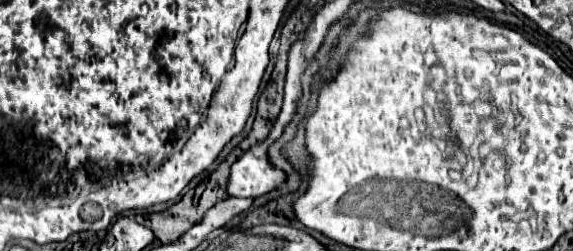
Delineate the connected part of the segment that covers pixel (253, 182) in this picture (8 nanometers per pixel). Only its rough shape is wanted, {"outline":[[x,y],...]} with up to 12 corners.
{"outline":[[266,139],[230,171],[228,193],[260,197],[286,183]]}

